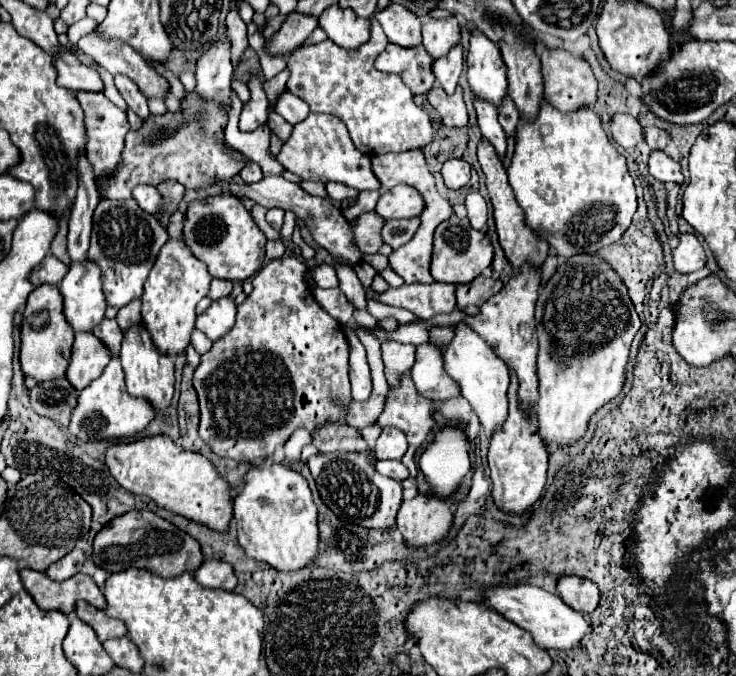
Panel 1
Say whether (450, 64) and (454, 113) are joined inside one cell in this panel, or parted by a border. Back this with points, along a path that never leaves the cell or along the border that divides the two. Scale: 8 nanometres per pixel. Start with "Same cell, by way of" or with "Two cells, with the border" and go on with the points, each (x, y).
Two cells, with the border (436, 84), (440, 85), (449, 95), (452, 95), (459, 85)

